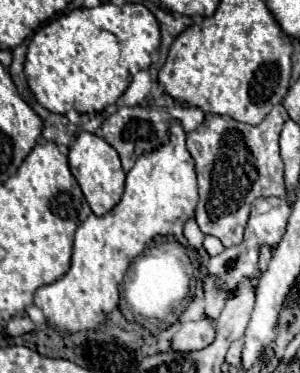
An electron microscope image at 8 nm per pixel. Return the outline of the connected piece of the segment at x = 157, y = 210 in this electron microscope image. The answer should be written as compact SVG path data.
M178 122L170 126L170 142L148 156L140 156L126 174L122 200L104 216L90 214L76 230L70 270L56 282L42 286L34 294L34 304L44 312L46 324L66 336L92 330L104 322L106 314L118 308L118 286L130 262L158 234L180 236L184 216L194 216L198 186L194 160L186 150L186 132Z

